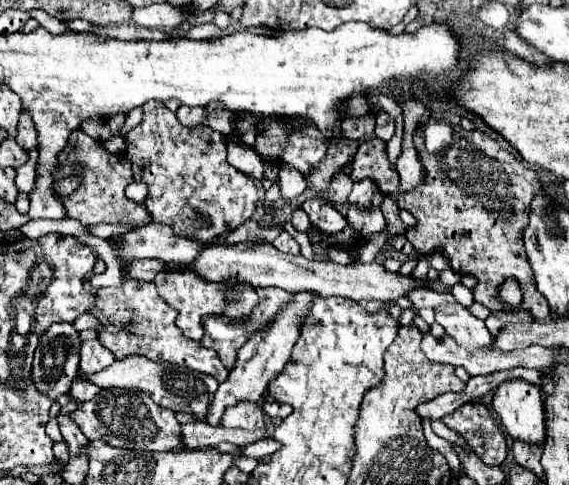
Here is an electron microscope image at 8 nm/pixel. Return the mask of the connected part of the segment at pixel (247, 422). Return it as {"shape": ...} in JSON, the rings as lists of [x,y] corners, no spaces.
{"shape":[[[240,401],[224,411],[222,417],[224,427],[242,427],[242,429],[260,429],[262,423],[262,407],[254,401]]]}

